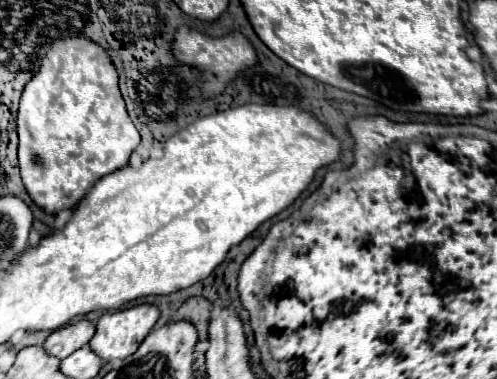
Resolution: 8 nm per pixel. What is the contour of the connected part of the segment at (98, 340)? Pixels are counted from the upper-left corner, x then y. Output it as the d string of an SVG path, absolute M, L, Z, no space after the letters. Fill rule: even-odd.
M138 304L136 308L104 312L98 320L96 334L90 340L90 348L106 362L128 358L138 350L158 318L160 310L154 304Z

